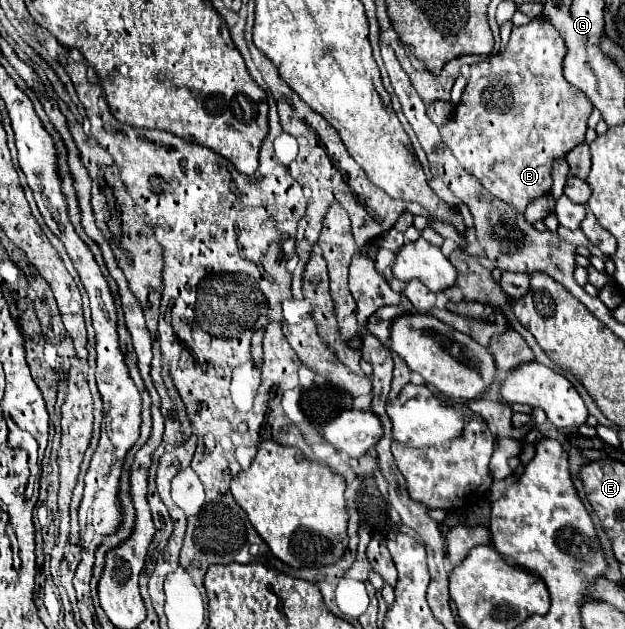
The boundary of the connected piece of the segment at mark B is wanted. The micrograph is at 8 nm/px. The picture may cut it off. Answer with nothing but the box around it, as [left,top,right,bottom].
[440,18,592,212]

